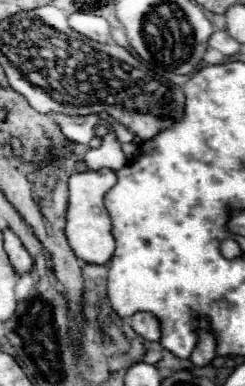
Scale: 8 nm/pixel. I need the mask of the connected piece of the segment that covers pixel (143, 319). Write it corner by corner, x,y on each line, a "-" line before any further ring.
138,312
130,320
132,320
134,332
138,336
142,336
144,340
150,340
150,342
158,342
160,340
160,324
158,324
158,320
152,314

